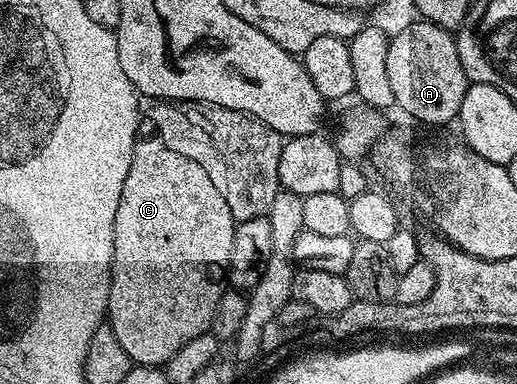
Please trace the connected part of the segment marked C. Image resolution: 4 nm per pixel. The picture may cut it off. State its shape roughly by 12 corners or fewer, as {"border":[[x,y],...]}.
{"border":[[137,140],[107,324],[137,365],[209,332],[238,222]]}

